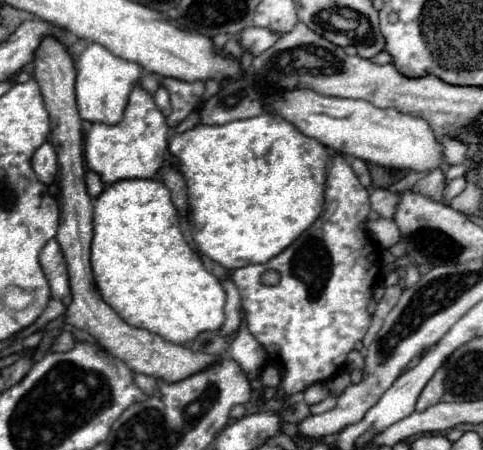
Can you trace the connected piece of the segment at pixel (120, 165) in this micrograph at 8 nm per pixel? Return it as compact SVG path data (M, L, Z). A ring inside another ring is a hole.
M137 86L129 96L125 116L119 124L109 126L95 122L91 126L85 138L85 160L89 170L97 172L105 184L113 184L117 180L127 178L153 178L163 166L167 140L169 126L165 122L165 116L155 106L153 96L143 86Z

